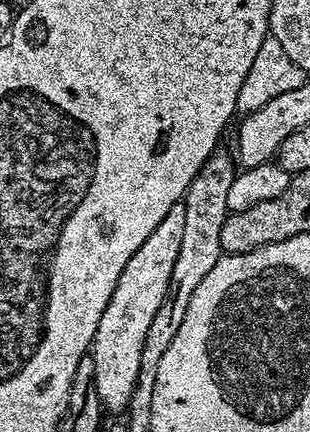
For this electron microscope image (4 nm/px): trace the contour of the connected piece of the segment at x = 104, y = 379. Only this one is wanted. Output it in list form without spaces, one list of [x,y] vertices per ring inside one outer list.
[[[182,202],[173,205],[173,209],[165,213],[161,225],[157,225],[157,229],[145,237],[141,249],[129,257],[129,265],[121,269],[117,289],[113,289],[113,297],[109,297],[105,313],[101,313],[95,342],[89,354],[93,357],[97,397],[106,410],[108,407],[111,411],[126,412],[129,397],[133,397],[133,385],[137,385],[137,369],[141,369],[145,333],[157,309],[161,309],[161,301],[165,301],[167,296],[169,281],[173,277],[173,265],[177,265],[177,252],[181,249],[184,234],[185,205]]]

